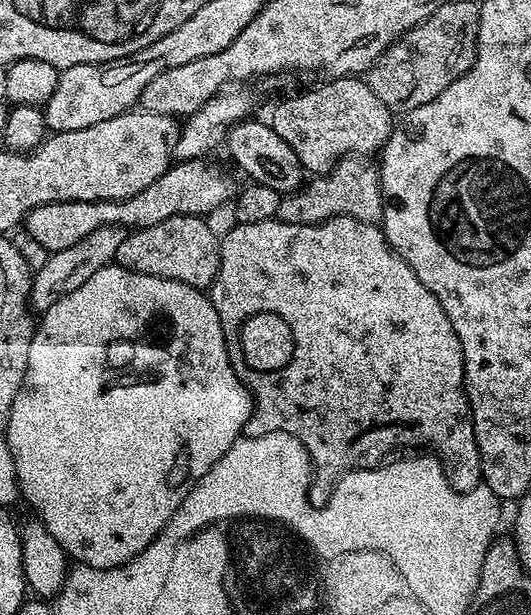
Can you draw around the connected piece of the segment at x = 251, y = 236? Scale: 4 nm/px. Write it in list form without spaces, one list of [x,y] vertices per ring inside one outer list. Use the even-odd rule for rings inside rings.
[[[340,215],[319,221],[316,225],[284,223],[277,219],[264,223],[235,224],[220,241],[222,258],[216,279],[208,290],[210,302],[220,315],[220,327],[228,347],[228,355],[236,375],[250,390],[254,399],[254,409],[246,424],[244,433],[248,437],[263,437],[269,433],[287,433],[296,439],[308,451],[312,466],[309,499],[315,509],[326,505],[328,491],[334,488],[335,481],[343,473],[354,469],[372,469],[381,465],[391,456],[393,449],[402,449],[405,445],[431,445],[433,452],[440,458],[450,486],[456,491],[467,493],[483,484],[480,447],[474,434],[474,419],[470,415],[470,400],[466,394],[466,372],[464,355],[460,339],[436,295],[416,277],[416,271],[399,253],[391,249],[377,224],[361,221],[356,217]],[[278,349],[286,349],[286,361],[277,361],[274,356]]]

